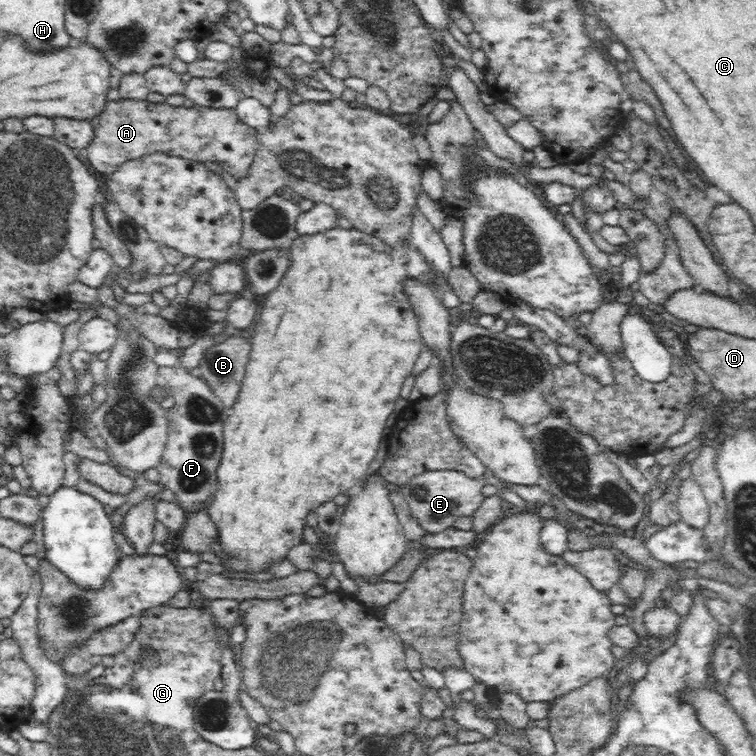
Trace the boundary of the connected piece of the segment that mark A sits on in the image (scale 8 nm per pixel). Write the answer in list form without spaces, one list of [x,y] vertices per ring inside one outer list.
[[[120,99],[108,101],[100,114],[89,121],[93,127],[94,138],[86,148],[87,158],[91,166],[104,175],[116,172],[124,162],[140,160],[150,154],[160,152],[194,162],[214,162],[222,166],[222,170],[228,172],[230,178],[239,182],[250,176],[250,168],[258,158],[258,150],[262,148],[262,143],[260,143],[262,129],[252,127],[246,121],[242,121],[235,108],[219,109],[200,105],[186,108],[186,106],[171,106],[166,101],[163,104],[153,104],[147,100]]]

